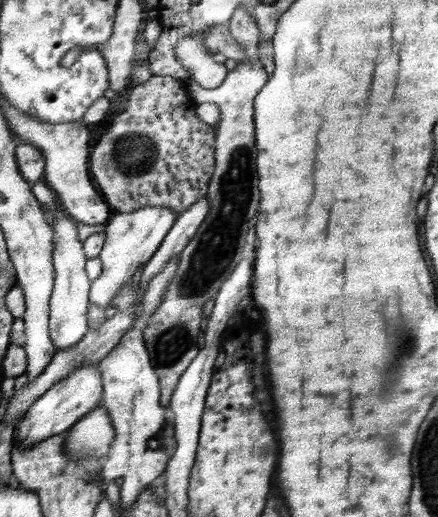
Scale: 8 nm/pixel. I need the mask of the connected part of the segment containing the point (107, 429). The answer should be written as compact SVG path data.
M98 407L81 418L80 422L67 431L67 451L72 458L92 456L106 460L109 449L116 438L116 430L112 426L112 418L105 408Z

